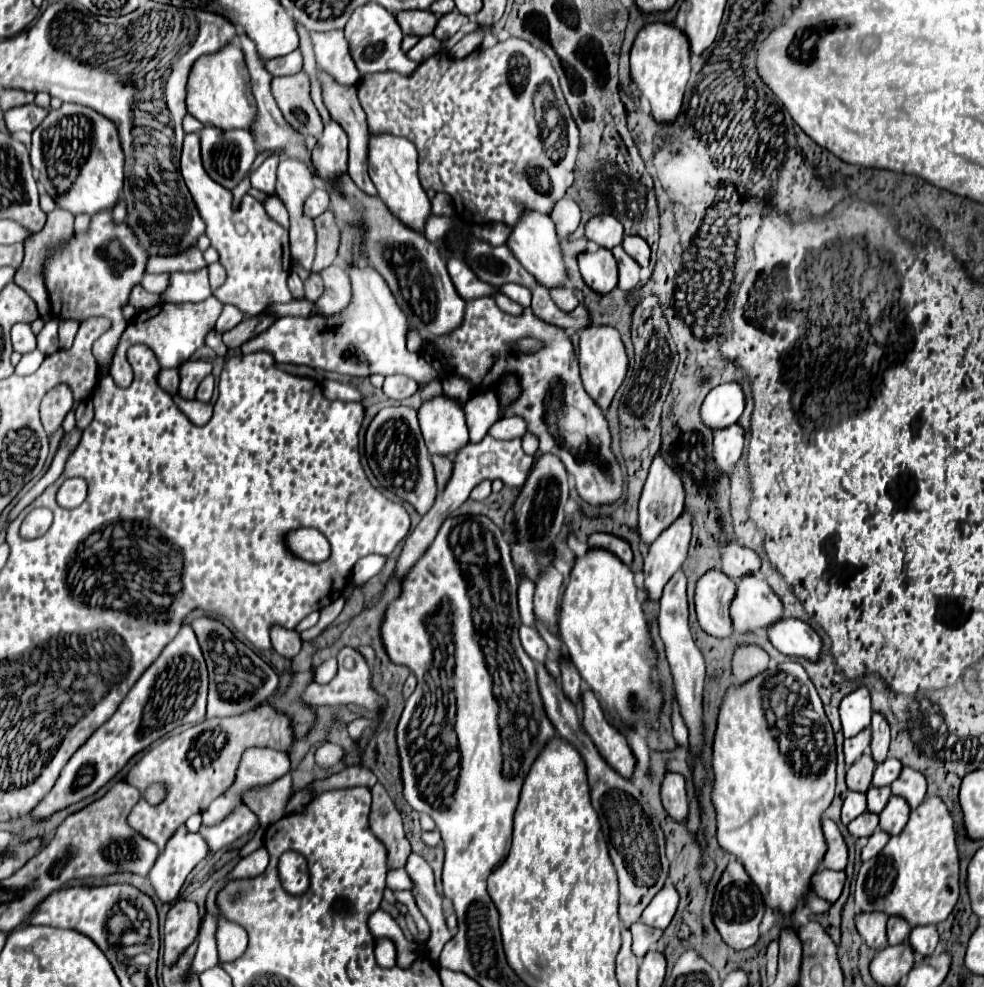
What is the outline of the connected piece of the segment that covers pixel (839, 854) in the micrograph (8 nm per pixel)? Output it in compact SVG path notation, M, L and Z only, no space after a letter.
M822 818L822 832L824 832L824 840L826 840L826 854L822 858L822 864L820 868L828 868L828 870L844 870L846 866L846 858L848 858L848 850L846 850L846 844L844 844L844 838L838 830L838 826L828 820L828 818Z

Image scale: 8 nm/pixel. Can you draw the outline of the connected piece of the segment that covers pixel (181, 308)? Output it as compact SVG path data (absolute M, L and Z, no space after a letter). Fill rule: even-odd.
M212 295L204 302L198 302L198 304L194 304L194 302L158 304L154 310L146 310L146 312L138 314L128 324L128 328L124 330L124 334L120 338L118 350L116 350L112 366L110 366L110 376L114 378L114 382L118 386L128 386L130 384L130 368L128 368L128 360L126 360L126 350L134 344L148 346L156 354L156 360L160 362L162 368L178 368L198 348L204 346L204 336L214 326L222 308L224 308L224 304Z

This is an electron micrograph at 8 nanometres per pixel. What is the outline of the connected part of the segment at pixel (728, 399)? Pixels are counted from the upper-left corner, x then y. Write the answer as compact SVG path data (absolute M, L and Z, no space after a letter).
M728 382L710 390L700 408L700 420L714 432L718 428L728 428L736 424L742 410L744 410L742 388L736 382Z

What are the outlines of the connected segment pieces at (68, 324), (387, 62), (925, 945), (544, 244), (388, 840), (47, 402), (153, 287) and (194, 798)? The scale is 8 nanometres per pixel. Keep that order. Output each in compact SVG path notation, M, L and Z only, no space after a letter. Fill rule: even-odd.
M64 320L60 322L60 328L58 328L58 334L60 334L60 348L70 348L72 342L74 342L74 336L76 336L76 330L78 330L78 322L72 322L72 320Z
M368 2L368 4L360 6L358 10L354 10L350 20L346 22L344 32L346 32L346 40L350 44L350 54L356 62L356 68L360 70L360 74L374 74L374 72L388 72L388 70L398 72L398 74L412 74L412 70L416 70L416 66L418 66L418 62L410 60L400 50L402 30L396 22L396 16L374 2Z
M918 926L912 928L910 938L908 938L912 950L916 956L930 956L938 944L938 932L936 926Z
M522 210L518 222L512 226L512 232L506 240L506 246L512 250L512 254L516 256L518 262L522 262L522 266L536 276L536 280L546 286L546 288L554 288L554 286L562 286L562 280L566 276L566 266L562 262L562 254L560 254L560 246L558 246L558 236L554 230L552 220L546 214L540 212L532 212L532 210Z
M380 782L372 788L370 830L383 844L386 844L388 868L402 868L412 848L404 836L402 816Z
M60 384L54 390L50 390L44 398L42 398L42 406L40 406L40 416L42 416L42 426L48 434L52 434L54 430L58 430L62 426L64 416L68 414L68 410L74 406L74 396L68 384Z
M146 274L144 276L144 282L140 284L146 292L152 292L152 294L160 294L168 284L168 274Z
M266 702L242 716L204 720L176 736L166 738L162 744L146 752L126 776L126 782L142 792L138 804L128 816L130 826L162 850L168 838L172 838L172 832L176 832L192 814L204 812L210 802L218 798L228 784L232 784L242 752L252 746L290 752L294 746L294 722L290 714ZM152 784L164 784L166 788L166 798L156 806L148 804L144 798L146 788Z

